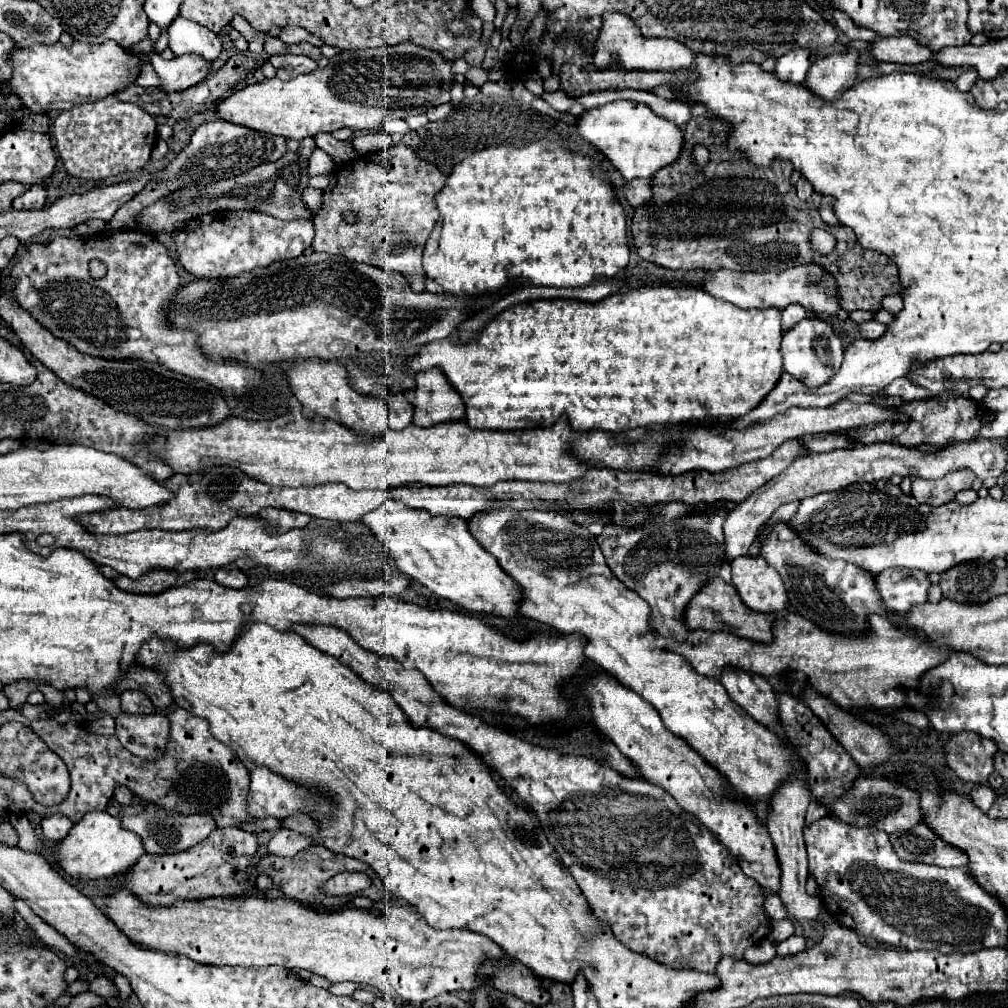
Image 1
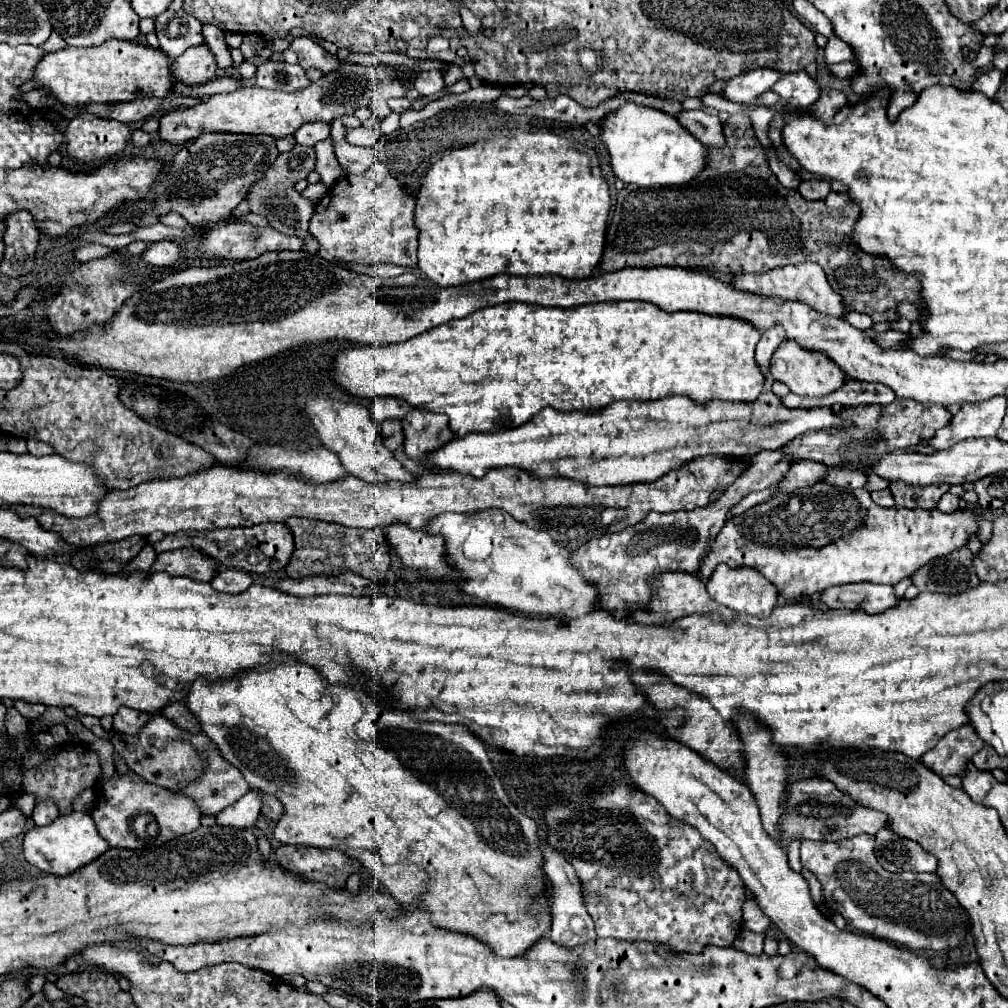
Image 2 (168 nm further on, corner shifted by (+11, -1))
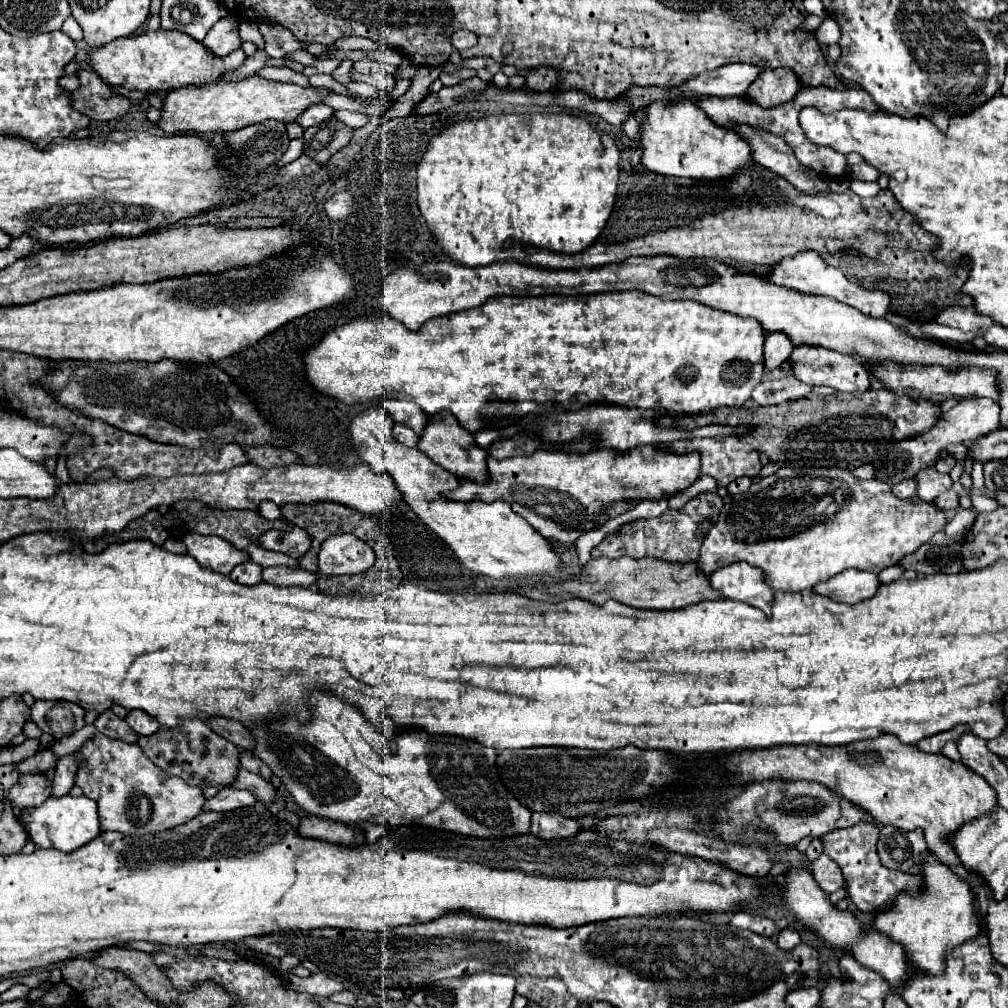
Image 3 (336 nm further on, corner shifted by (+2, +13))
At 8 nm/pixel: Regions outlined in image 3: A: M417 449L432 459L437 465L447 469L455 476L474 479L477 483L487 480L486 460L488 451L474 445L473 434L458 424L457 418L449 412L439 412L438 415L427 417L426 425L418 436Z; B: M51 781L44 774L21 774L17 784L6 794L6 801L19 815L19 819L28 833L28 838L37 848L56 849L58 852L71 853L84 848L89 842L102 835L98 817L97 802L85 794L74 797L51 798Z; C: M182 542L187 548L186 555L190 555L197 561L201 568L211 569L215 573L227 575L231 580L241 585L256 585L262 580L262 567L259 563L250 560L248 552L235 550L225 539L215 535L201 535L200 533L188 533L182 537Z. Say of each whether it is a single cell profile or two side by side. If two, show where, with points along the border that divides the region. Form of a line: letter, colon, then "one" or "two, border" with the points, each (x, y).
A: one
B: two, border (49, 795), (39, 806), (26, 808), (18, 814)
C: two, border (249, 560), (240, 562), (228, 576)

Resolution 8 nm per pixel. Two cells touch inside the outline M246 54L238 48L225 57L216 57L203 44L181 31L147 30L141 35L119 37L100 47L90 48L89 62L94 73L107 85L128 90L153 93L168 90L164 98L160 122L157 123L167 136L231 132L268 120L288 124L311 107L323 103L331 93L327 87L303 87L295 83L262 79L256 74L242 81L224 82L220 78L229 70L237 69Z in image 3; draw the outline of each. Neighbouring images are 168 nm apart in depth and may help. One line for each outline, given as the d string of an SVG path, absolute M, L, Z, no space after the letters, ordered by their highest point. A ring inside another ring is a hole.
M157 29L147 30L141 35L119 37L100 47L90 48L89 62L94 73L107 85L128 90L153 93L157 90L176 90L186 86L214 83L229 70L237 69L246 54L238 48L225 57L216 57L203 44L181 31Z
M256 74L242 81L217 80L208 85L186 86L168 91L164 98L160 122L157 123L167 136L175 134L199 134L209 132L231 132L268 120L288 124L311 107L323 103L331 93L327 87L303 87L295 83L262 79Z

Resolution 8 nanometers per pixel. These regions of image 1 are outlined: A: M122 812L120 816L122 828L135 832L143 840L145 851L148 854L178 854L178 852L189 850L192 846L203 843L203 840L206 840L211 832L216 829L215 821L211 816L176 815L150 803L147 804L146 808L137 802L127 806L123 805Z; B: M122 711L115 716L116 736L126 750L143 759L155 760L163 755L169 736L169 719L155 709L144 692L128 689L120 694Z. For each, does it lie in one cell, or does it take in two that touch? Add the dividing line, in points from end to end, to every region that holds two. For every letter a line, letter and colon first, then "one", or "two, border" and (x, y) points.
A: one
B: two, border (156, 710), (140, 714), (130, 713), (126, 710), (122, 711)

